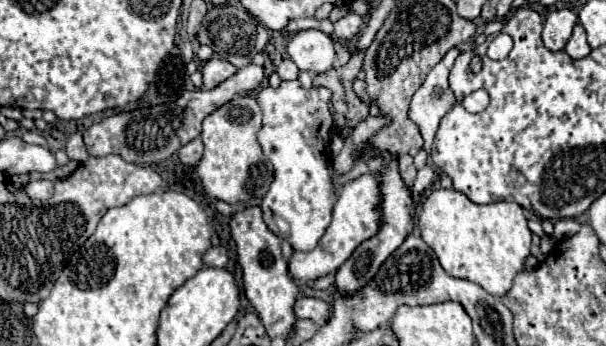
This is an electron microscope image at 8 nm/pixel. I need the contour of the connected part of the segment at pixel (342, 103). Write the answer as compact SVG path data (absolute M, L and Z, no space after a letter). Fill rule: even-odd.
M352 51L350 61L342 67L332 67L314 77L314 85L326 85L332 91L332 113L338 129L356 127L368 117L368 105L362 103L354 91L352 81L364 63L364 51Z

